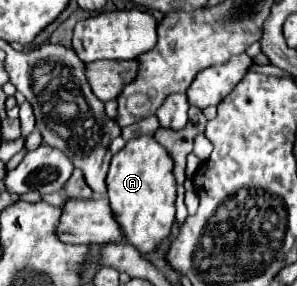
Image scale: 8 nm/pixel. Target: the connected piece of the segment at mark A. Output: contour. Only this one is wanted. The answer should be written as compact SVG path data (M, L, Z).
M143 134L129 140L111 158L107 188L111 208L115 208L119 224L123 224L125 240L139 252L155 250L159 242L169 236L175 222L175 176L169 150L163 148L153 134Z

